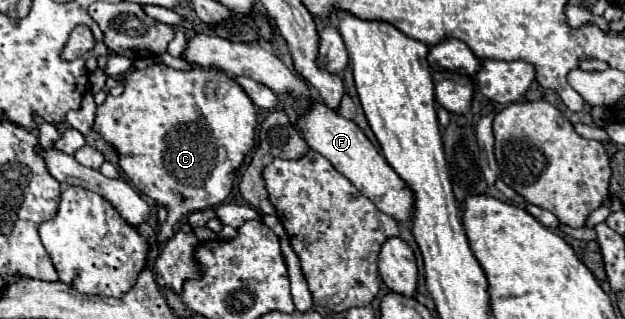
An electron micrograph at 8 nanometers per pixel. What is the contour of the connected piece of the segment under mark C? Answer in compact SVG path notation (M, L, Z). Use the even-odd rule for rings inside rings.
M150 65L146 69L130 71L122 83L122 95L108 95L98 107L94 131L116 147L120 167L128 179L144 195L168 209L168 219L156 235L156 243L166 243L174 235L174 225L184 215L220 205L230 195L234 173L254 147L254 129L258 125L256 107L234 77L220 69L192 67L188 71L178 71L166 65Z

